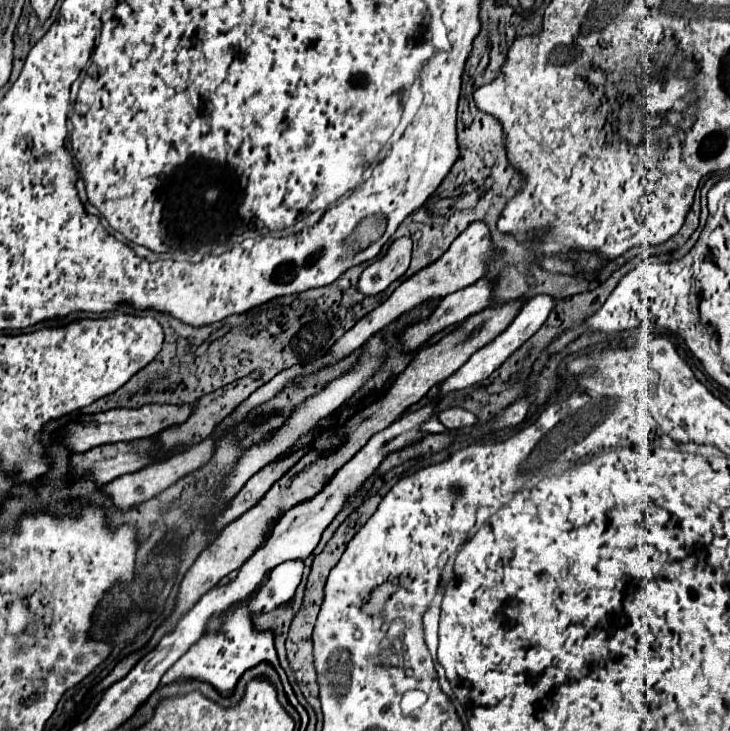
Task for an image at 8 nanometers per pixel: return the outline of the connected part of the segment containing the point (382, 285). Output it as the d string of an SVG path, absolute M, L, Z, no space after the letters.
M410 238L394 240L386 250L386 254L360 274L358 290L366 296L386 290L396 278L400 278L408 270L410 256L412 256L412 240Z

